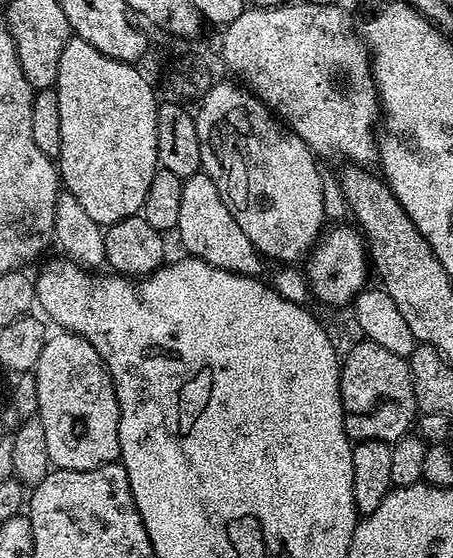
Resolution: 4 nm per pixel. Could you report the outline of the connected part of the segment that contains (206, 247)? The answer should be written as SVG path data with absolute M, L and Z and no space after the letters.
M204 171L183 180L183 200L179 206L175 236L181 240L188 256L197 257L203 263L211 263L211 267L241 273L245 277L257 277L260 274L262 255L253 248L251 239L243 235L239 223L235 223L235 215L231 215L223 195L219 195L219 187L215 187L213 180Z

